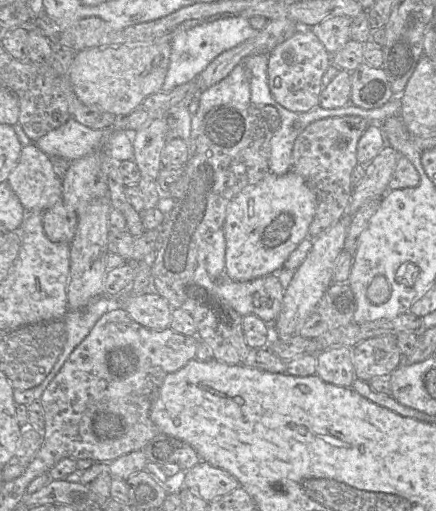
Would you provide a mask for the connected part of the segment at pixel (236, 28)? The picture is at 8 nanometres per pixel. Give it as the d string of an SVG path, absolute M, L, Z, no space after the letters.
M225 16L179 33L170 43L170 62L161 91L168 92L177 86L193 81L216 57L254 37L257 32L251 27L249 19L241 16Z

